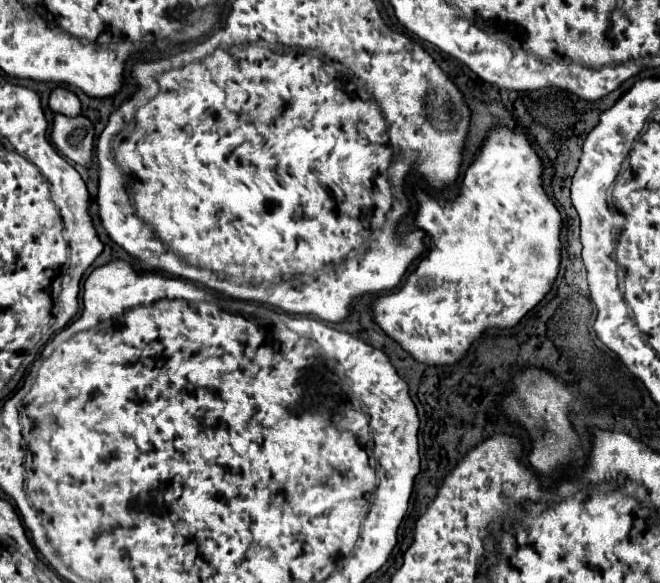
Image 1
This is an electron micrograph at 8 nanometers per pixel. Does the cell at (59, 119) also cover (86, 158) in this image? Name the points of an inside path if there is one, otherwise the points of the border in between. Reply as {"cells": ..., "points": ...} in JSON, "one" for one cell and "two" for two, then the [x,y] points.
{"cells":"one","points":[[64,146]]}

